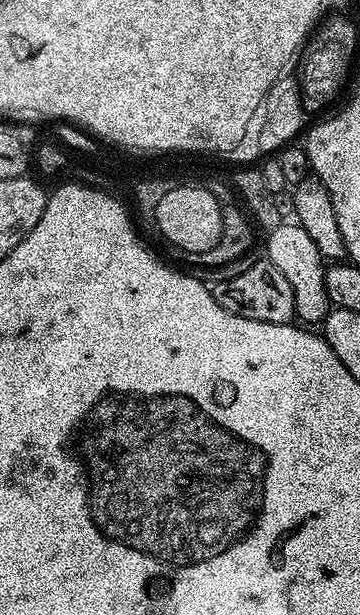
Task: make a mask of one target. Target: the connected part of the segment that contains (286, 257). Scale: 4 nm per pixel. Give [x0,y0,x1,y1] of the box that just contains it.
[264,223,331,327]

